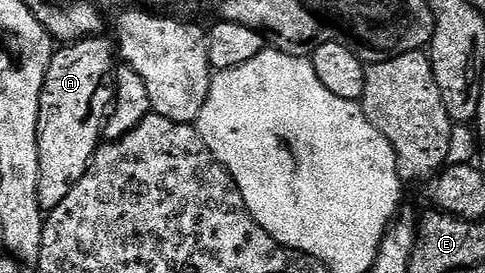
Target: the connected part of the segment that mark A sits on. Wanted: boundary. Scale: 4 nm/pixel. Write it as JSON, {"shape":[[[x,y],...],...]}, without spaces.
{"shape":[[[78,38],[78,43],[58,46],[53,52],[53,60],[47,69],[47,81],[39,101],[39,201],[46,212],[57,208],[59,201],[71,193],[73,186],[87,173],[103,139],[103,128],[107,112],[115,98],[115,72],[119,66],[112,38]]]}

